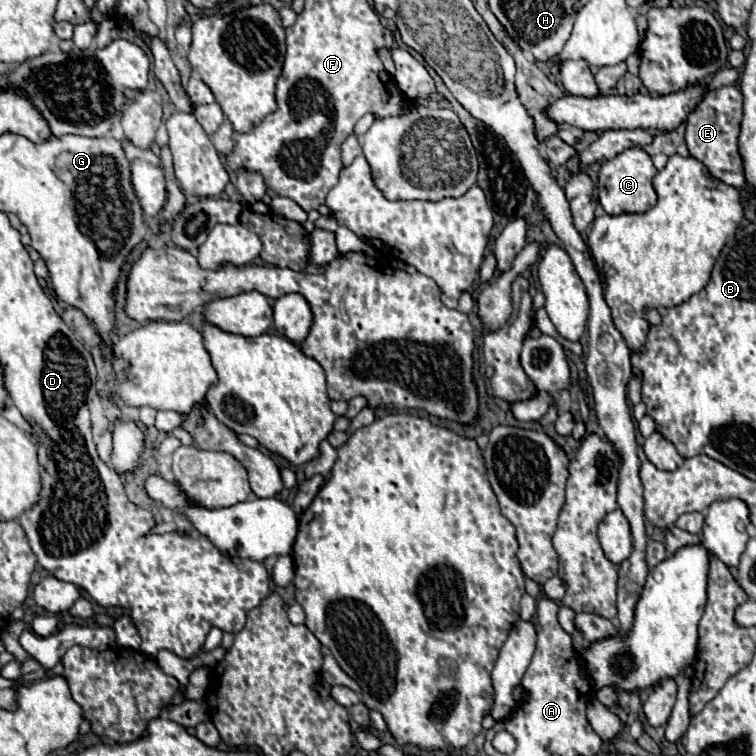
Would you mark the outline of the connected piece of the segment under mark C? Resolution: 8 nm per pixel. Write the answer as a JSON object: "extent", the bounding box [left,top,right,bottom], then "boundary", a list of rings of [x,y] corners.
{"extent":[598,146,658,214],"boundary":[[[632,146],[614,160],[604,162],[598,172],[598,200],[606,214],[650,210],[656,204],[656,192],[652,188],[652,178],[656,176],[656,172],[658,170],[654,168],[652,158],[640,146]]]}

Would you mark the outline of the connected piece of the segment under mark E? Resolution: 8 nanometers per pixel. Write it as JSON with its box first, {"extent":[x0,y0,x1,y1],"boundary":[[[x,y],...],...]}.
{"extent":[686,86,744,188],"boundary":[[[722,86],[718,90],[706,92],[700,104],[690,112],[686,118],[686,146],[690,154],[700,160],[708,172],[730,184],[734,188],[744,188],[744,164],[738,152],[738,134],[740,134],[740,120],[742,120],[742,96],[738,86]]]}

